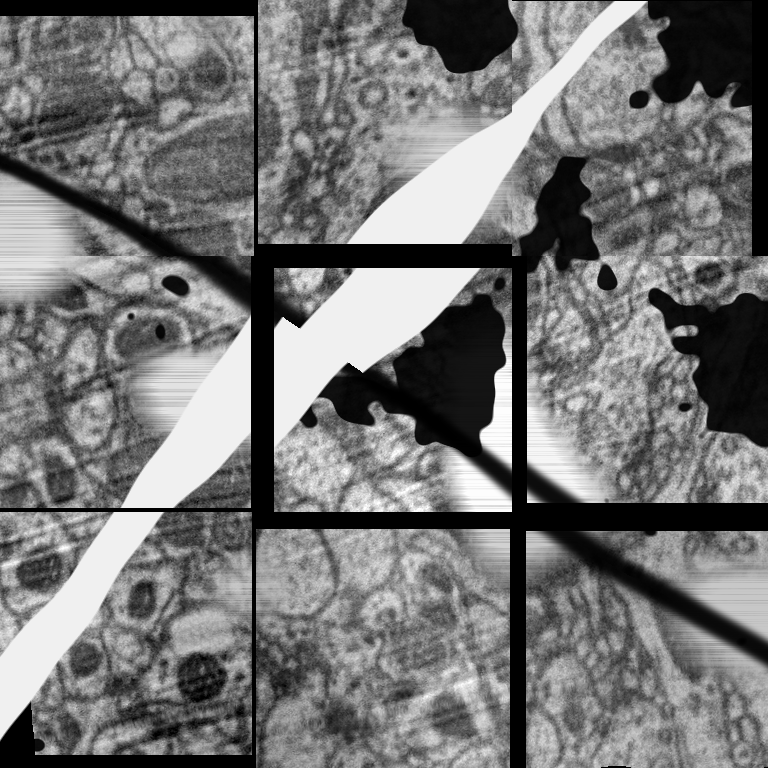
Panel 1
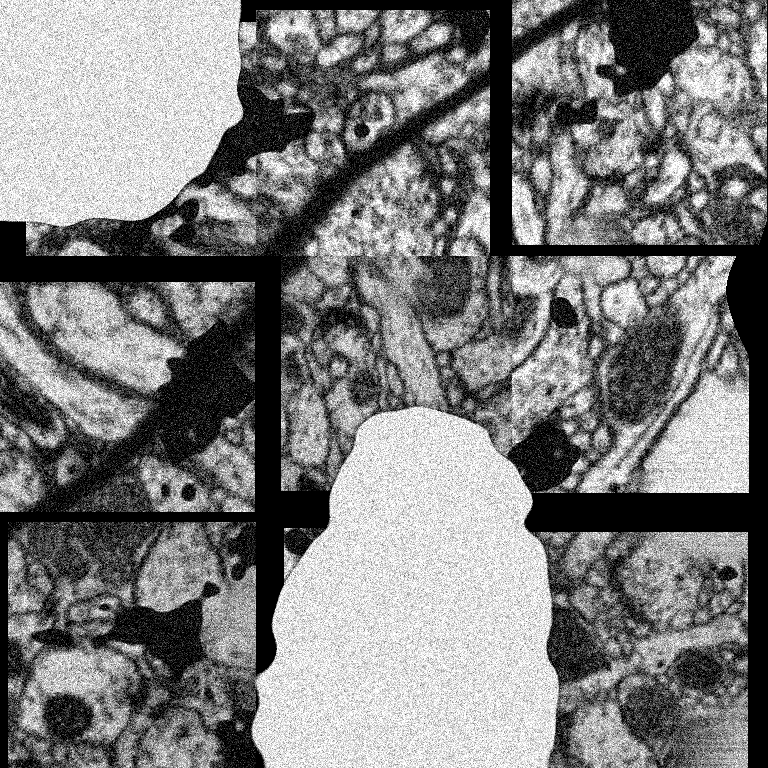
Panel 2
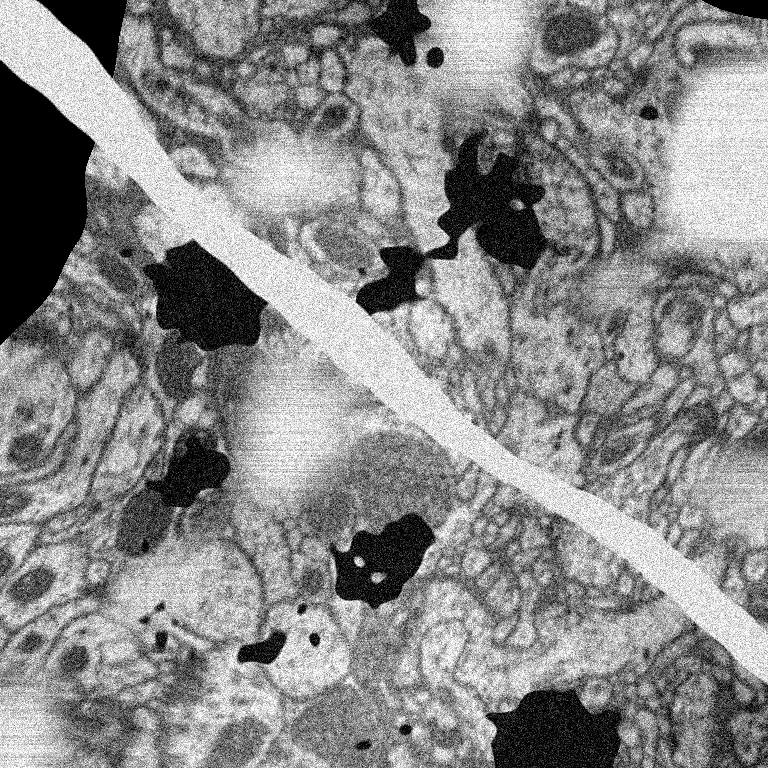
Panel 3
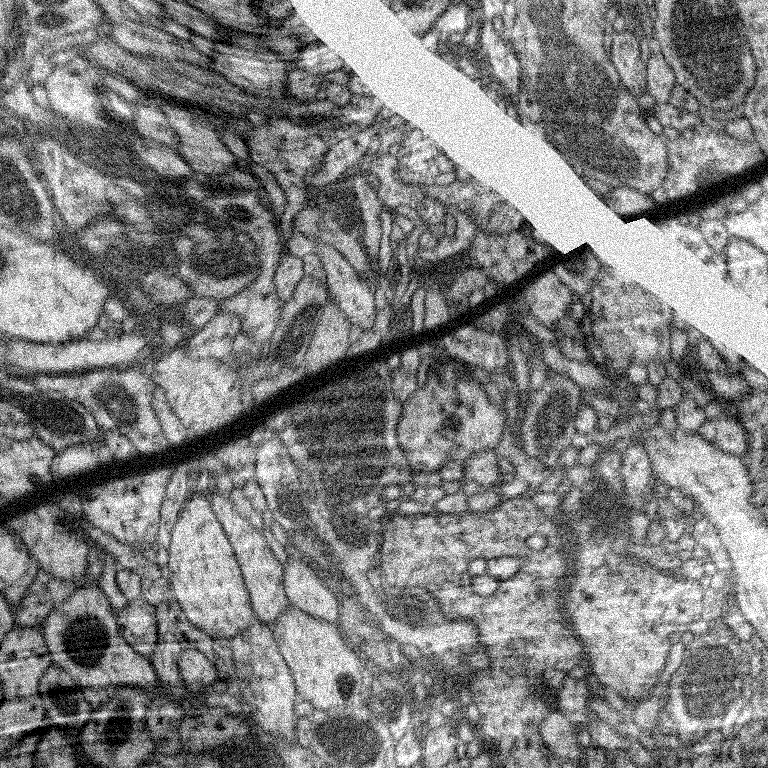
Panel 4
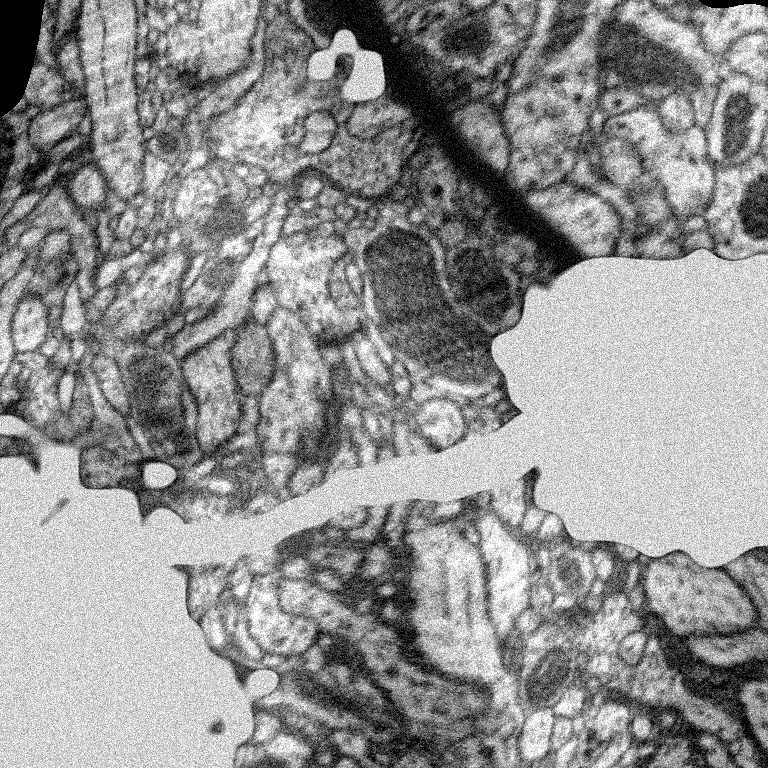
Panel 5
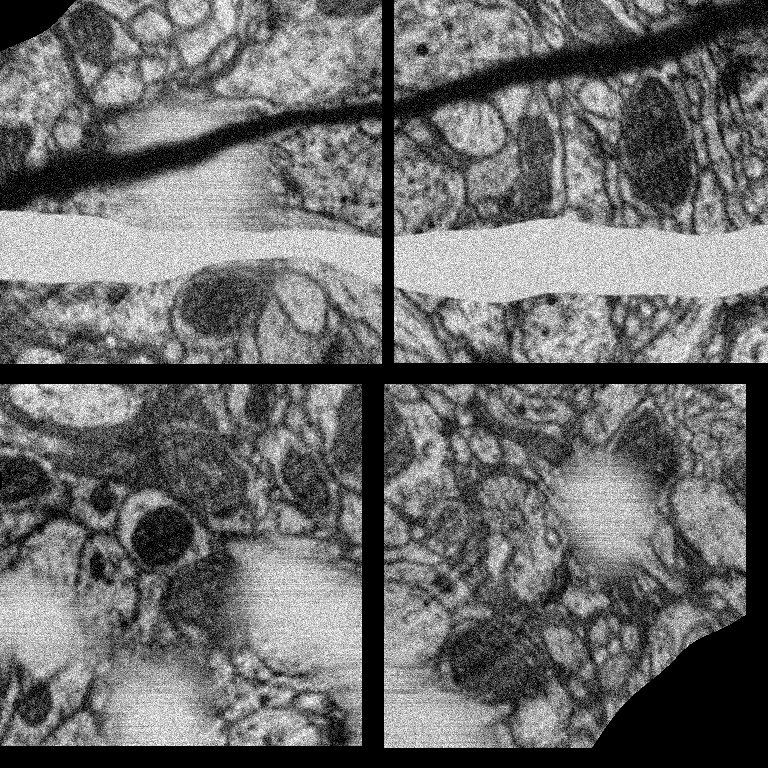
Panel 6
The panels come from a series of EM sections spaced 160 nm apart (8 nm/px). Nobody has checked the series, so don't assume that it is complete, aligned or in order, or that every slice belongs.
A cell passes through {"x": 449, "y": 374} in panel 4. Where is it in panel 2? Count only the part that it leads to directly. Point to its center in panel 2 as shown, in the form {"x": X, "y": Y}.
{"x": 481, "y": 364}

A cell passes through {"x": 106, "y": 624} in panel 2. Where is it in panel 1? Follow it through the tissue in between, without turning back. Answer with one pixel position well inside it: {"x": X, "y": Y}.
{"x": 328, "y": 639}

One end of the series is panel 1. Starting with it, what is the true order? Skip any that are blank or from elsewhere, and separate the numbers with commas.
1, 2, 6, 3, 5, 4

